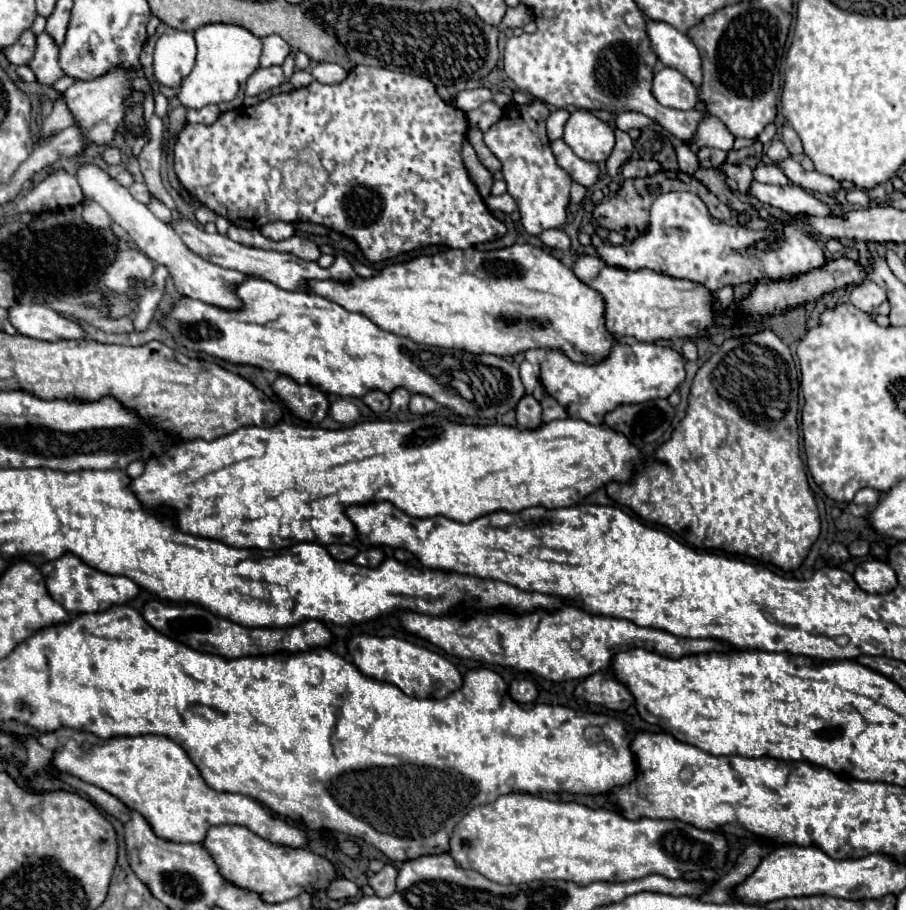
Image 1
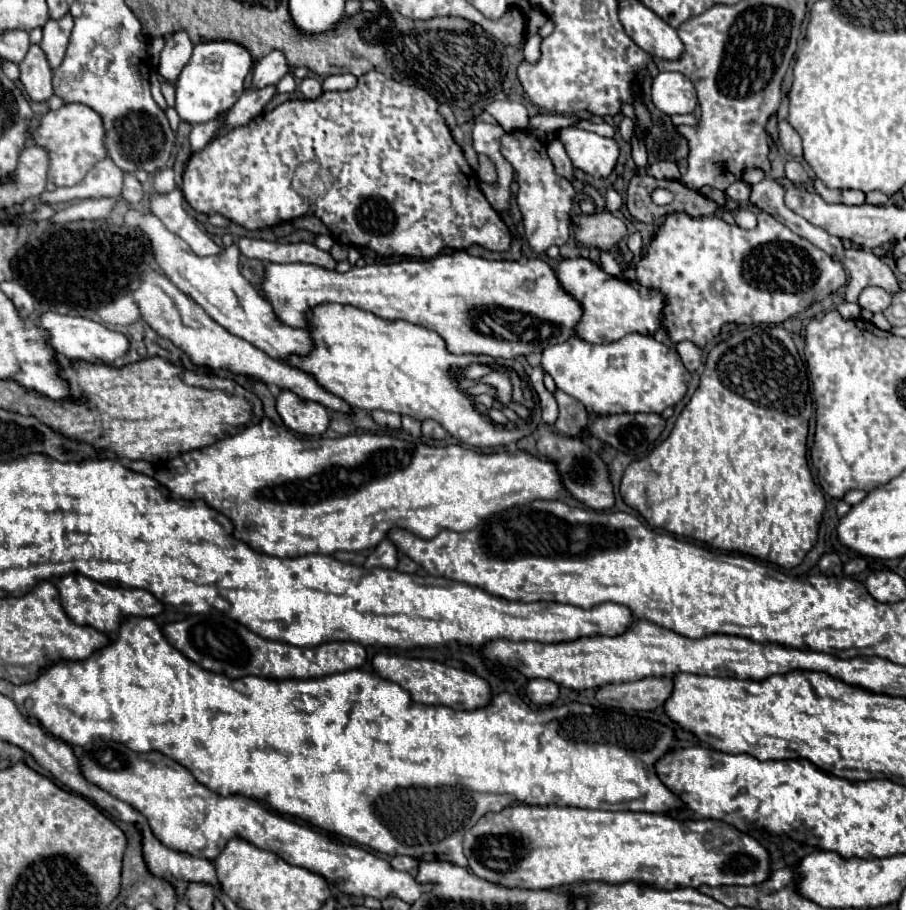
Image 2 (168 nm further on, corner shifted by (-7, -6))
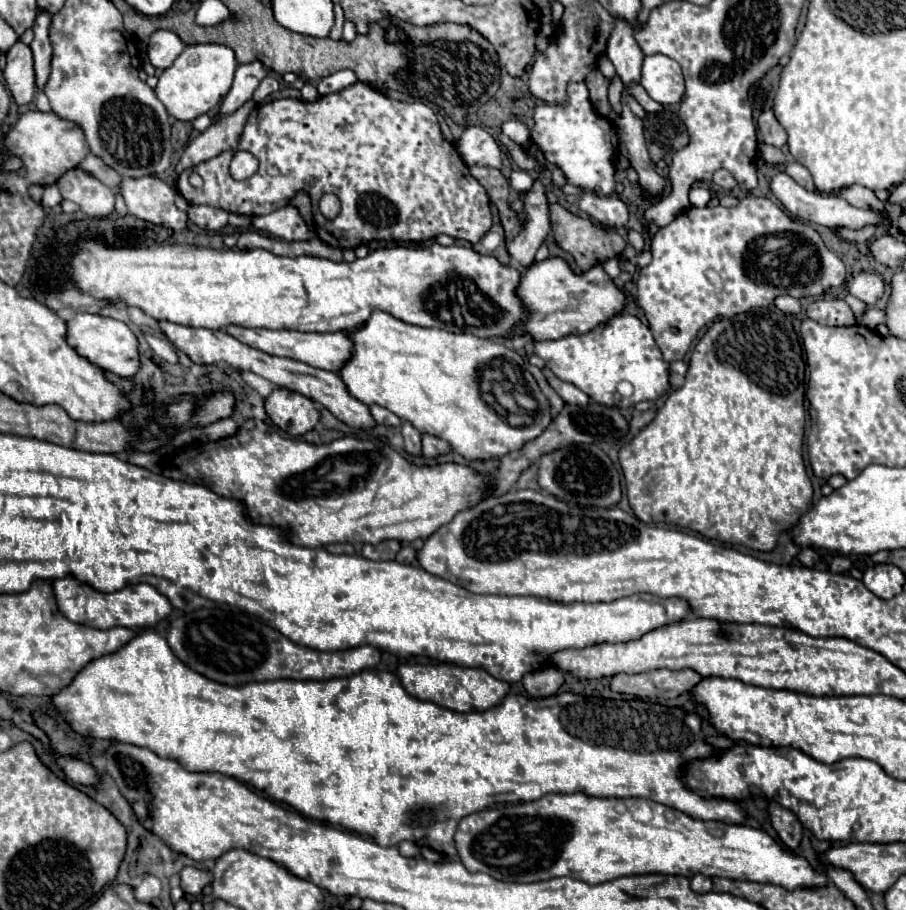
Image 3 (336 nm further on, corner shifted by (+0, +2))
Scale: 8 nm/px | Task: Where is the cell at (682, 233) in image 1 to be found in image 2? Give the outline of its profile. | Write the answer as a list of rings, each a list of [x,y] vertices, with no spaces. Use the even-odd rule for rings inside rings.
[[[759,211],[757,227],[747,231],[737,225],[725,223],[721,217],[691,217],[687,213],[671,213],[661,223],[661,231],[651,239],[645,257],[635,267],[639,283],[659,291],[665,297],[661,311],[661,325],[669,339],[677,345],[681,341],[691,341],[697,347],[705,347],[725,323],[753,325],[753,323],[783,323],[785,319],[801,313],[813,303],[823,301],[829,293],[845,285],[847,277],[843,265],[809,243],[807,239],[795,235],[773,215]]]

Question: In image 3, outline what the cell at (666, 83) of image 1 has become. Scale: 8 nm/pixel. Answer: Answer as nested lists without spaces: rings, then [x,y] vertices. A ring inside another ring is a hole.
[[[650,55],[644,59],[640,85],[662,105],[680,103],[686,91],[680,65],[666,55]]]

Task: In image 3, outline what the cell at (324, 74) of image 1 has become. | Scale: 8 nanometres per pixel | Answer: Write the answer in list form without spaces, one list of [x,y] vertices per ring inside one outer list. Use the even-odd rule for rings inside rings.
[[[340,69],[340,71],[320,79],[316,89],[318,89],[320,95],[328,95],[328,93],[336,93],[340,89],[346,89],[352,83],[356,83],[356,73],[352,69]]]

